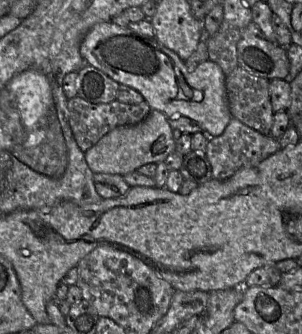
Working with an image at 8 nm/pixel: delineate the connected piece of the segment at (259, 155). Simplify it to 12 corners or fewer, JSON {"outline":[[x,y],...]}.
{"outline":[[232,117],[209,137],[213,178],[257,166],[282,147]]}

